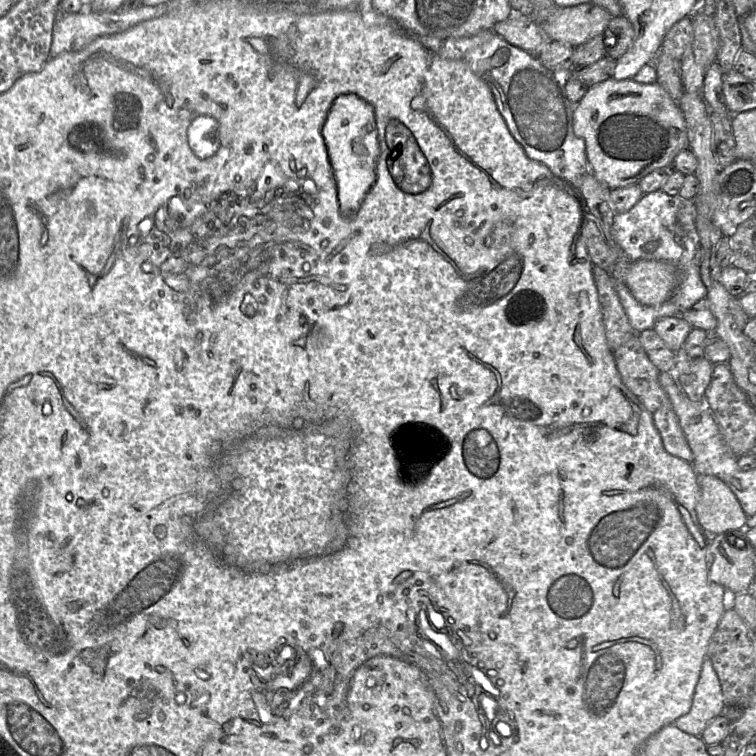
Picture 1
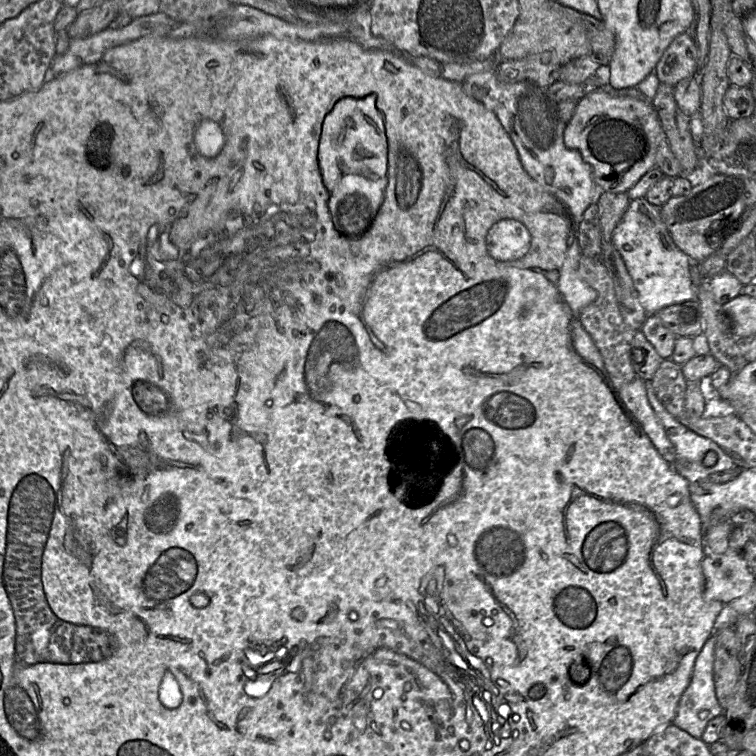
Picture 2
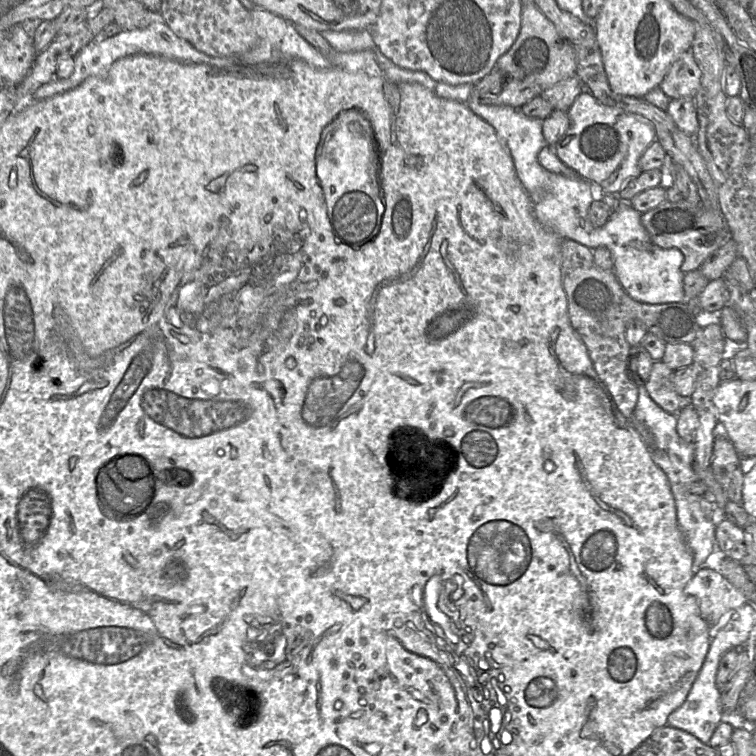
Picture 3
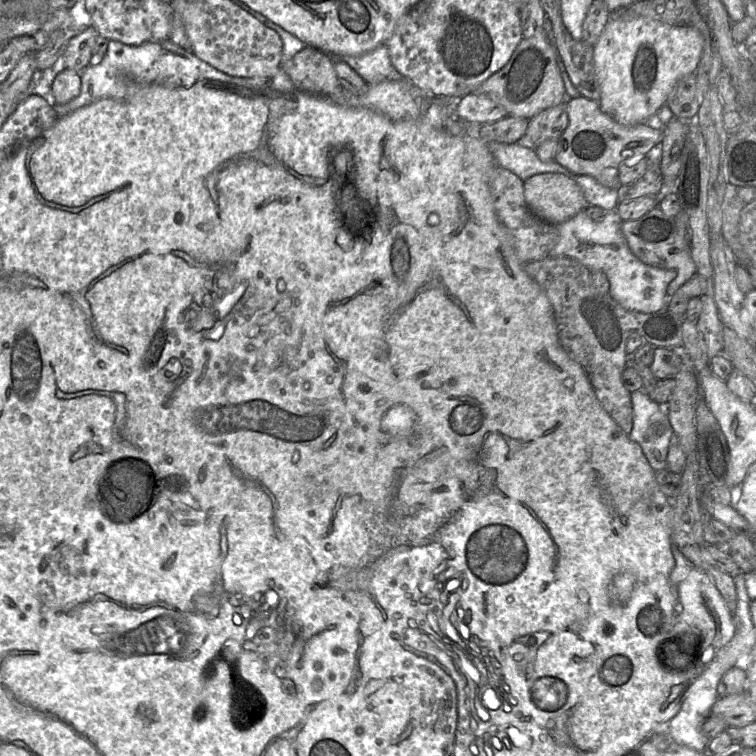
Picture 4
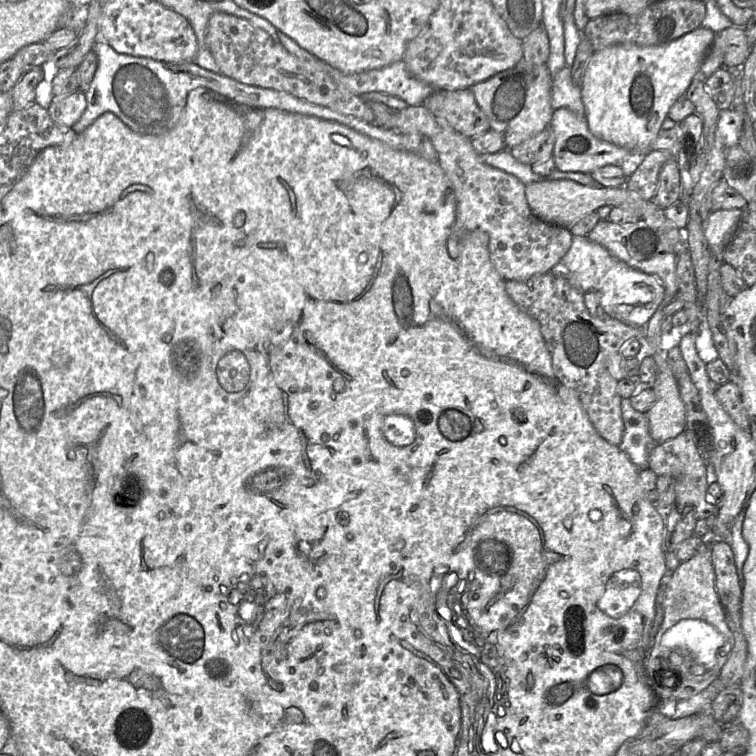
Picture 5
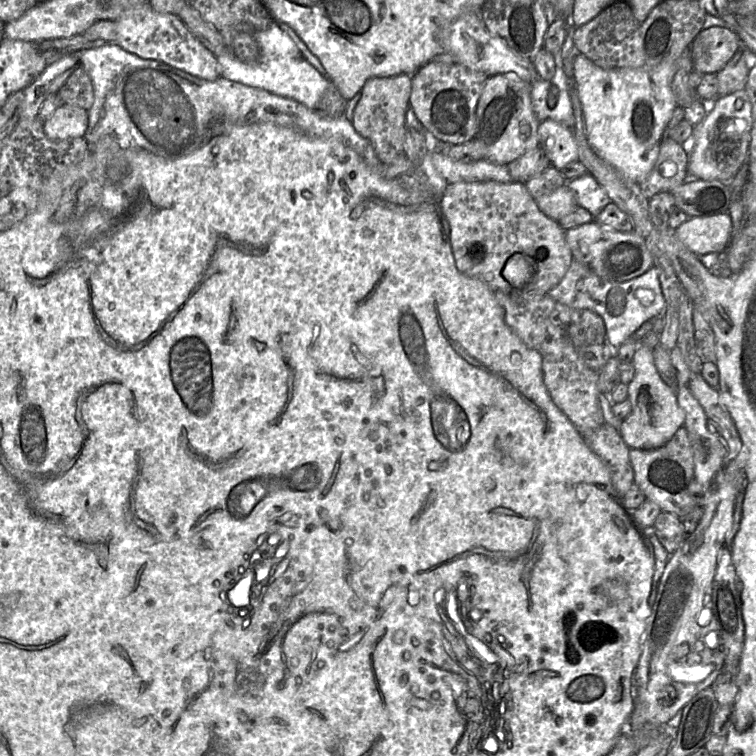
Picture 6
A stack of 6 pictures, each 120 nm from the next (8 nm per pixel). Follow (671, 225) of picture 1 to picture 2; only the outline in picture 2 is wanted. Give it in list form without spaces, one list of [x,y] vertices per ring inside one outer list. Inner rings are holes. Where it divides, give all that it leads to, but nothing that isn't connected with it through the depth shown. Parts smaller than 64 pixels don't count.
[[[645,197],[631,200],[611,236],[611,241],[623,258],[647,316],[664,307],[697,297],[697,289],[690,277],[692,260],[672,240],[661,217],[661,208],[662,206],[648,202]]]

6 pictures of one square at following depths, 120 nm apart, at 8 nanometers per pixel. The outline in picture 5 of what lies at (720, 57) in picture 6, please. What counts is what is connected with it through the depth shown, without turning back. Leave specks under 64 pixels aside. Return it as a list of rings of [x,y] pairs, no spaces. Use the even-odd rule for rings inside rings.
[[[735,27],[715,33],[712,47],[721,49],[724,68],[740,68],[750,55],[749,45],[744,27]]]

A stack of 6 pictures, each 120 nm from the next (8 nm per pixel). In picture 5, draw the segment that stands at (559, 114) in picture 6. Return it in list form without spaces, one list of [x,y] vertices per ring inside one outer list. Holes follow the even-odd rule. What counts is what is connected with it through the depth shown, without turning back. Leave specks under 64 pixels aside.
[[[563,67],[553,76],[551,106],[555,110],[565,107],[585,116],[581,97],[581,86],[575,85],[571,77],[572,67]]]

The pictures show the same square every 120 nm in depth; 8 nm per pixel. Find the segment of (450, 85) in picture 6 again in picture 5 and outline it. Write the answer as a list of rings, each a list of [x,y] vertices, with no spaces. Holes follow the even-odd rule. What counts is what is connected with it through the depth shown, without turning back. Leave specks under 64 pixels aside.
[[[470,88],[435,89],[423,102],[434,115],[444,118],[462,135],[474,138],[489,130],[490,122]]]

